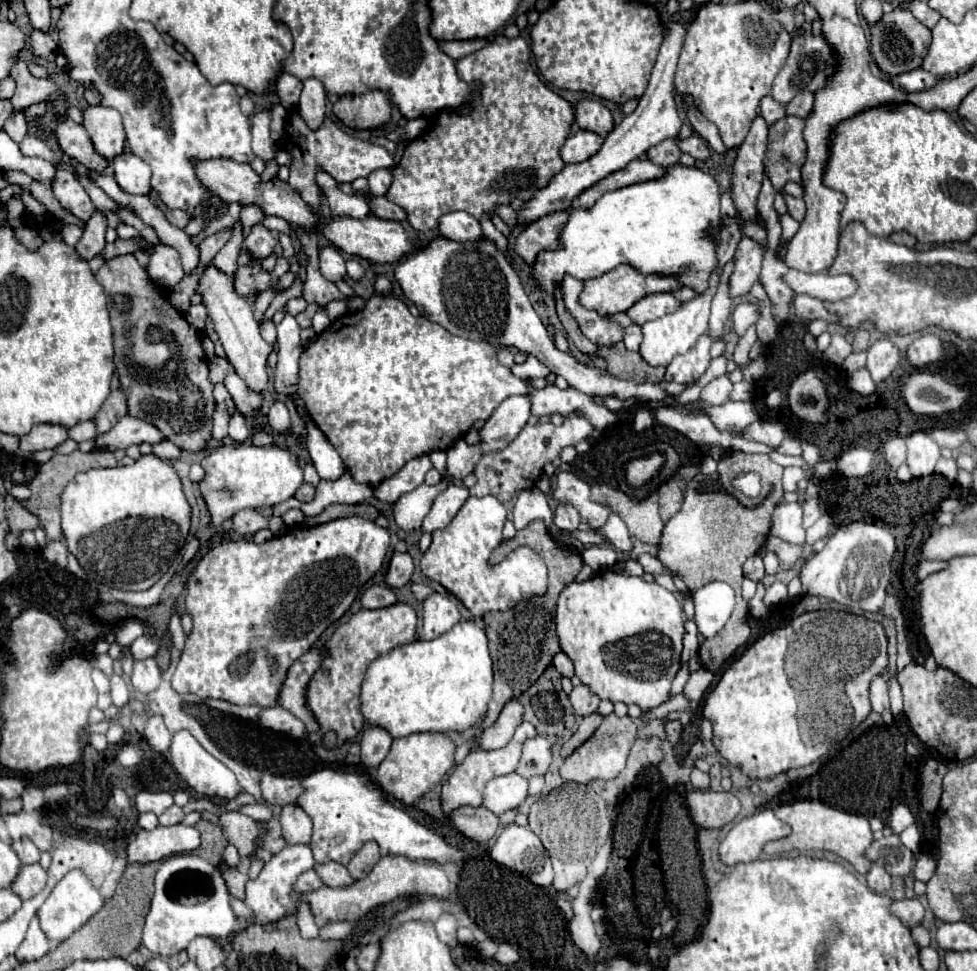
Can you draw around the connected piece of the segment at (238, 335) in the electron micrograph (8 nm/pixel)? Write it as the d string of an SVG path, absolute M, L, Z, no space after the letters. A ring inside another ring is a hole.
M207 267L205 275L197 287L197 291L203 295L203 305L207 305L209 309L209 319L215 325L215 331L223 343L225 355L227 359L235 365L235 371L239 377L245 379L245 383L255 389L255 391L263 391L267 389L267 355L271 353L271 345L263 341L263 337L259 335L259 325L253 319L253 311L251 305L245 301L245 297L241 297L233 283L229 281L229 277L217 269Z

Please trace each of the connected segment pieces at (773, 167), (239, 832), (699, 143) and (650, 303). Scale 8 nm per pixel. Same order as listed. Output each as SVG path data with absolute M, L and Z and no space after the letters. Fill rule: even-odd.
M783 117L769 127L769 145L763 159L765 171L777 191L791 179L801 183L801 165L805 163L805 119Z
M239 811L223 813L219 819L227 841L239 849L241 857L249 857L255 849L255 837L259 835L257 821Z
M693 133L687 139L677 139L677 143L683 153L689 153L695 159L709 159L709 147L707 147L705 139L701 139L699 135Z
M669 293L647 295L647 299L639 299L639 303L635 303L635 307L631 307L631 311L627 311L627 315L631 317L631 321L635 325L643 325L669 311L675 311L677 305L679 305L679 301Z

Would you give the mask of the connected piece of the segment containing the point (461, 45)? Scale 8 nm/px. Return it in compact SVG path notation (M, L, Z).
M474 39L467 41L442 42L440 49L451 58L458 60L463 58L490 43L487 39Z

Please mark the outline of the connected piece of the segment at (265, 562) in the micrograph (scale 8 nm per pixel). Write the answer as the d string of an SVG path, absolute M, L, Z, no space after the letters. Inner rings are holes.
M359 517L331 523L289 527L285 535L265 543L251 539L225 539L211 547L187 579L185 609L193 617L193 629L173 675L173 689L199 697L225 699L235 705L273 707L279 687L295 659L305 655L323 631L341 619L363 585L381 569L389 549L389 531Z

